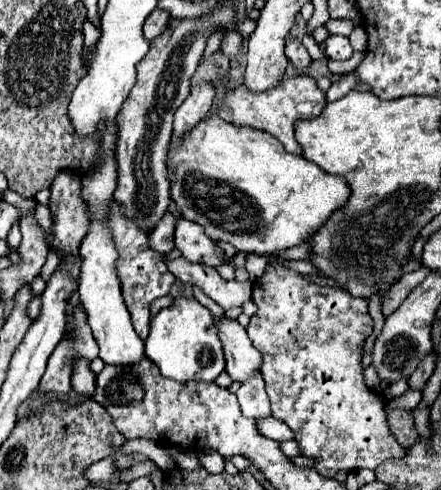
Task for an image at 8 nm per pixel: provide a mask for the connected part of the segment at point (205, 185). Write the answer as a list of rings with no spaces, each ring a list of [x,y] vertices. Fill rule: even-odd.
[[[218,114],[208,116],[188,130],[174,150],[168,150],[168,180],[170,196],[176,202],[180,218],[204,226],[210,238],[224,240],[248,254],[270,254],[274,250],[302,244],[306,236],[318,230],[334,210],[346,204],[350,196],[346,180],[326,174],[314,162],[298,154],[290,154],[270,134],[250,126],[236,126],[222,120]]]

